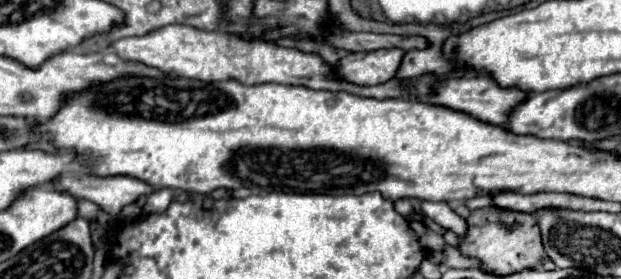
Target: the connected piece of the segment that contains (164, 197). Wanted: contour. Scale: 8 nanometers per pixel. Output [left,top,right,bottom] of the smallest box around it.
[146,188,174,214]

